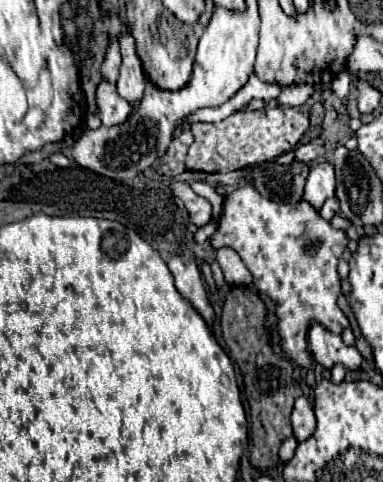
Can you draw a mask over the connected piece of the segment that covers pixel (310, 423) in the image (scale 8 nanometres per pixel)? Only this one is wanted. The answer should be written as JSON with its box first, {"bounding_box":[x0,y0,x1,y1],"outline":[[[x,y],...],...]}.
{"bounding_box":[292,396,316,442],"outline":[[[298,396],[294,402],[292,410],[292,428],[294,428],[294,438],[298,442],[310,438],[310,434],[316,428],[316,416],[312,410],[312,404],[308,402],[306,396]]]}

